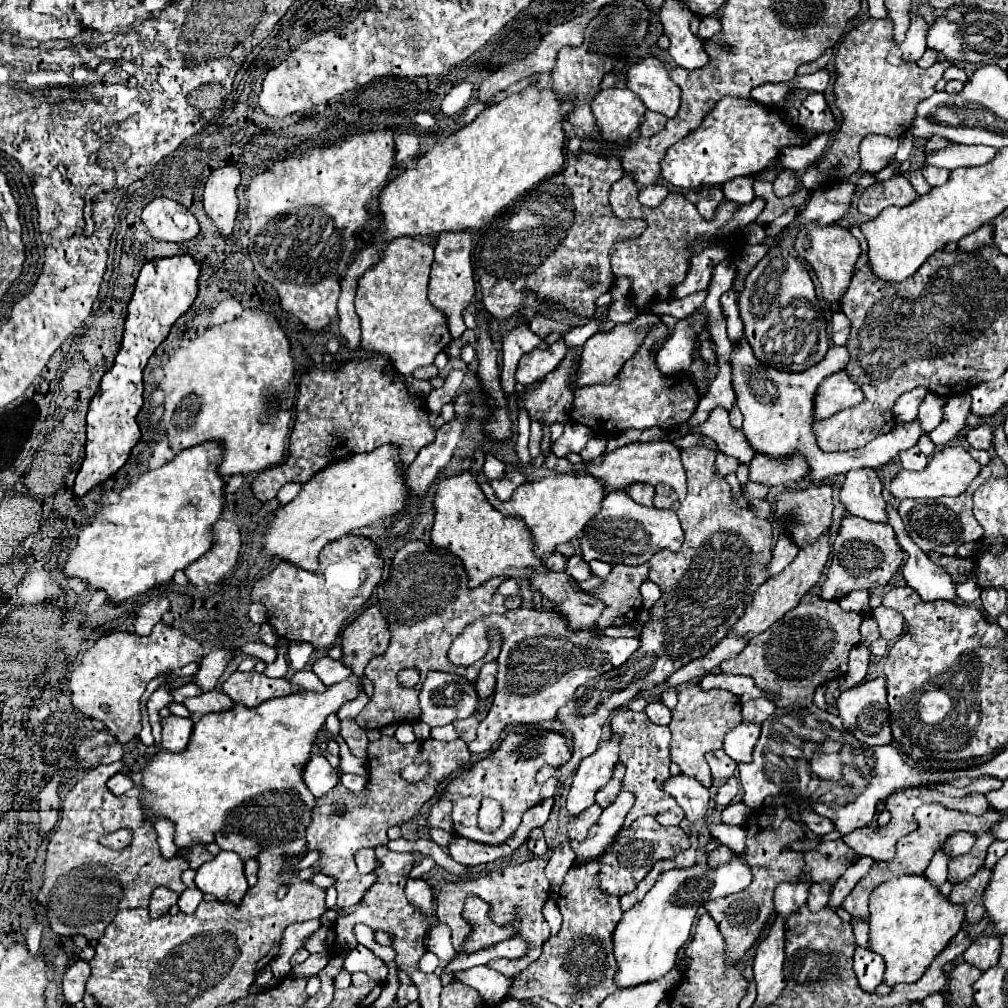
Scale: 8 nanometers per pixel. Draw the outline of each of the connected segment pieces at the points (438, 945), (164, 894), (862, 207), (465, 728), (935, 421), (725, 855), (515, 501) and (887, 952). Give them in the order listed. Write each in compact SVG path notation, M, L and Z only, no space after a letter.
M437 923L429 931L429 935L425 937L424 943L426 950L433 951L441 961L451 961L455 957L455 949L453 949L451 942L451 931L445 923Z
M157 887L151 895L151 905L149 905L149 913L151 917L161 917L165 913L169 913L169 909L173 905L177 905L179 893L167 889L167 887Z
M895 175L887 181L877 181L863 191L859 197L859 211L867 217L877 217L885 207L905 207L913 203L917 197L909 179L903 175Z
M471 715L467 719L457 719L457 723L455 723L455 729L463 741L473 741L477 727L479 727L479 721L475 715Z
M929 393L923 399L917 421L925 433L931 433L943 421L943 411L945 411L945 397L941 397L937 393Z
M719 847L719 849L715 849L715 851L709 853L707 863L709 863L709 867L721 867L723 863L729 863L733 857L735 855L733 855L733 851L729 847Z
M577 471L551 475L533 483L523 483L523 487L519 487L513 493L513 497L505 503L501 503L495 497L491 485L483 475L479 475L477 481L483 493L487 495L487 499L493 503L493 507L497 507L505 515L519 515L525 519L527 527L535 537L535 545L537 545L535 553L539 557L543 557L543 553L553 551L555 545L571 541L579 531L583 531L583 527L599 513L599 507L607 495L607 489L603 487L603 483L599 483L599 479L595 479L591 473L577 473Z
M905 875L881 883L871 893L869 913L871 951L885 959L887 969L883 983L889 987L895 983L919 981L933 959L949 945L965 923L965 907L951 903L925 875Z

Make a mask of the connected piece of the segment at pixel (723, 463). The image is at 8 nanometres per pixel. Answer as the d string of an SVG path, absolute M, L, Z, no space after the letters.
M715 449L715 455L717 455L717 459L715 459L715 475L721 477L721 479L725 479L729 473L735 473L737 467L741 465L737 459L731 459L731 455L723 455L719 449Z

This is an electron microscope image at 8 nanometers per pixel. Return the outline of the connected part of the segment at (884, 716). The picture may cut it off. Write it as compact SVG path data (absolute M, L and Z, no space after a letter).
M877 677L873 681L867 681L863 685L855 685L847 691L843 691L837 699L839 717L843 721L843 727L853 733L861 743L867 745L887 745L893 743L891 735L891 721L889 721L889 703L887 703L887 683L883 677Z

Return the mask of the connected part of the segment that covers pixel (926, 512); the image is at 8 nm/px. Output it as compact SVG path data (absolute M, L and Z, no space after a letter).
M999 457L991 459L991 465L983 467L981 473L973 479L971 487L957 497L939 497L939 499L903 499L897 507L907 533L911 535L911 539L915 541L915 545L919 545L921 551L929 553L929 551L937 551L943 555L955 555L955 549L967 541L977 541L983 537L983 529L981 525L977 525L977 519L971 513L973 507L973 493L977 487L981 487L989 477L1007 477L1007 469L1003 465L1003 461Z

